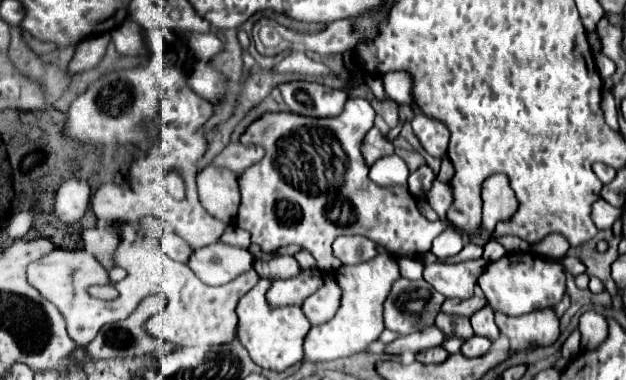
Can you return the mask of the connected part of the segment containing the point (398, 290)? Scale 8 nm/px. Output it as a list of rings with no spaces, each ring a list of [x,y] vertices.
[[[398,279],[384,303],[384,325],[400,335],[408,335],[434,325],[444,297],[430,283]]]

